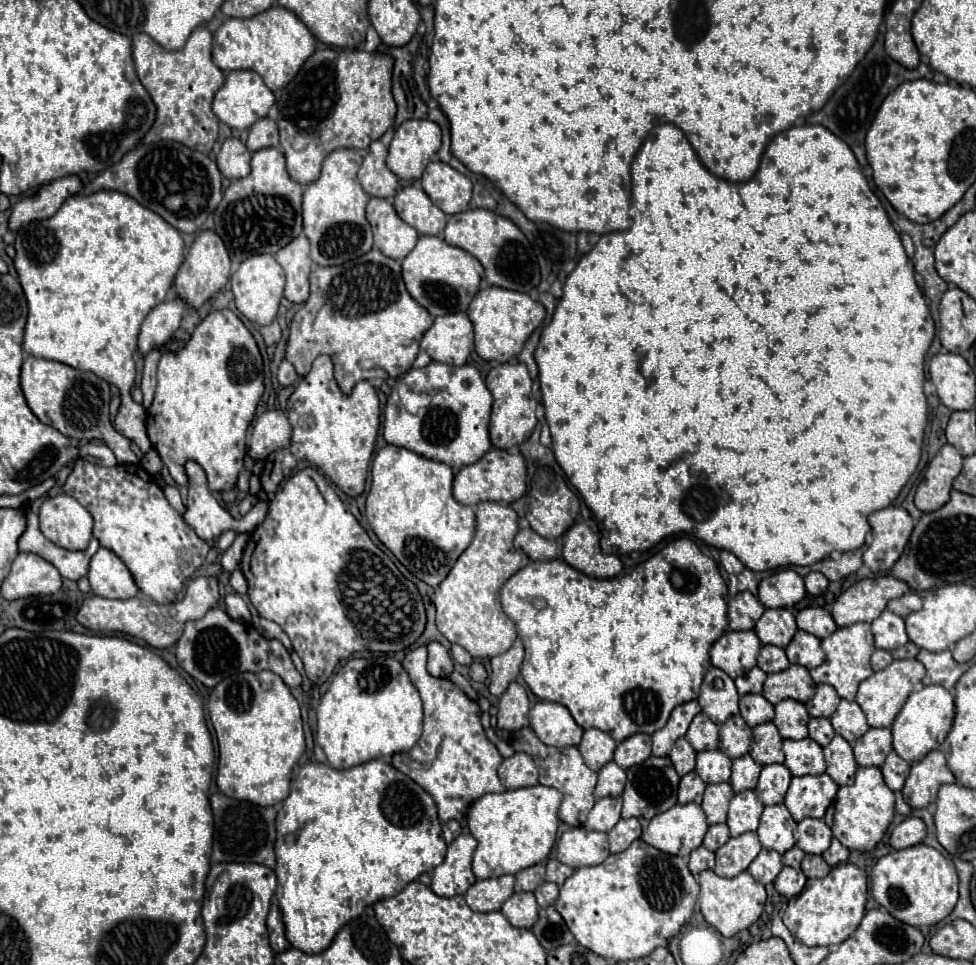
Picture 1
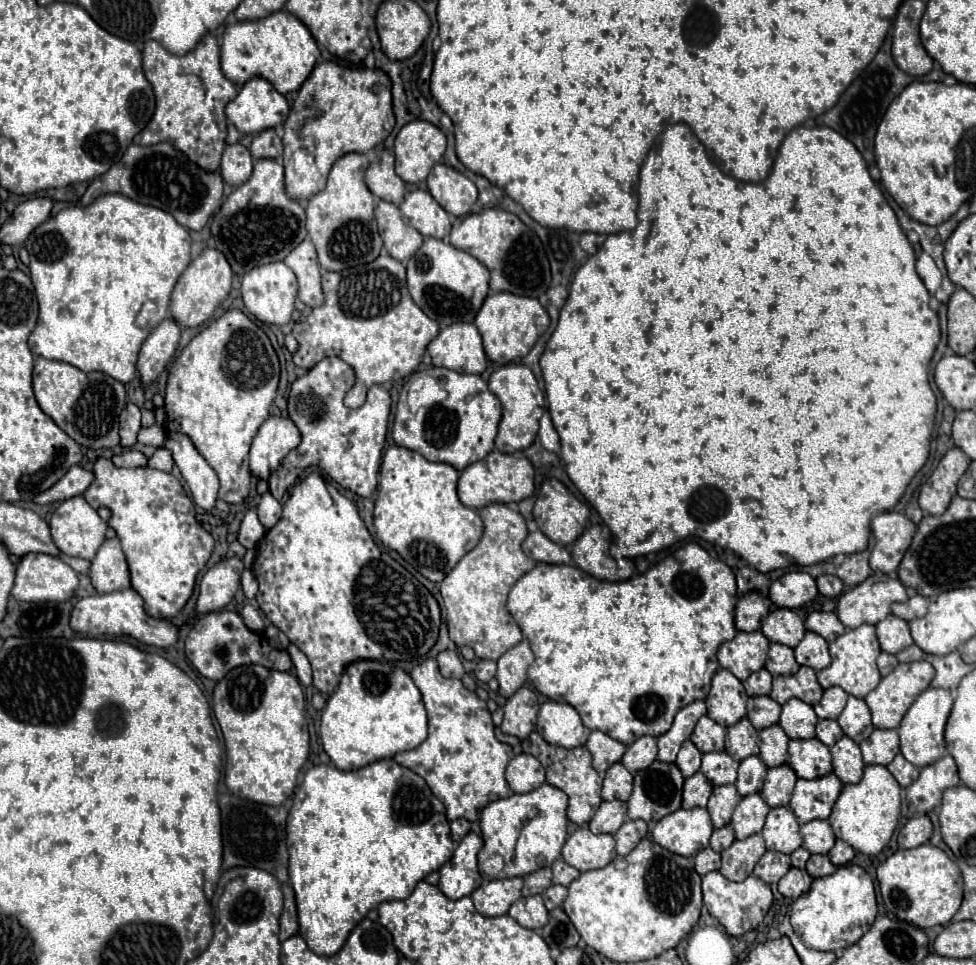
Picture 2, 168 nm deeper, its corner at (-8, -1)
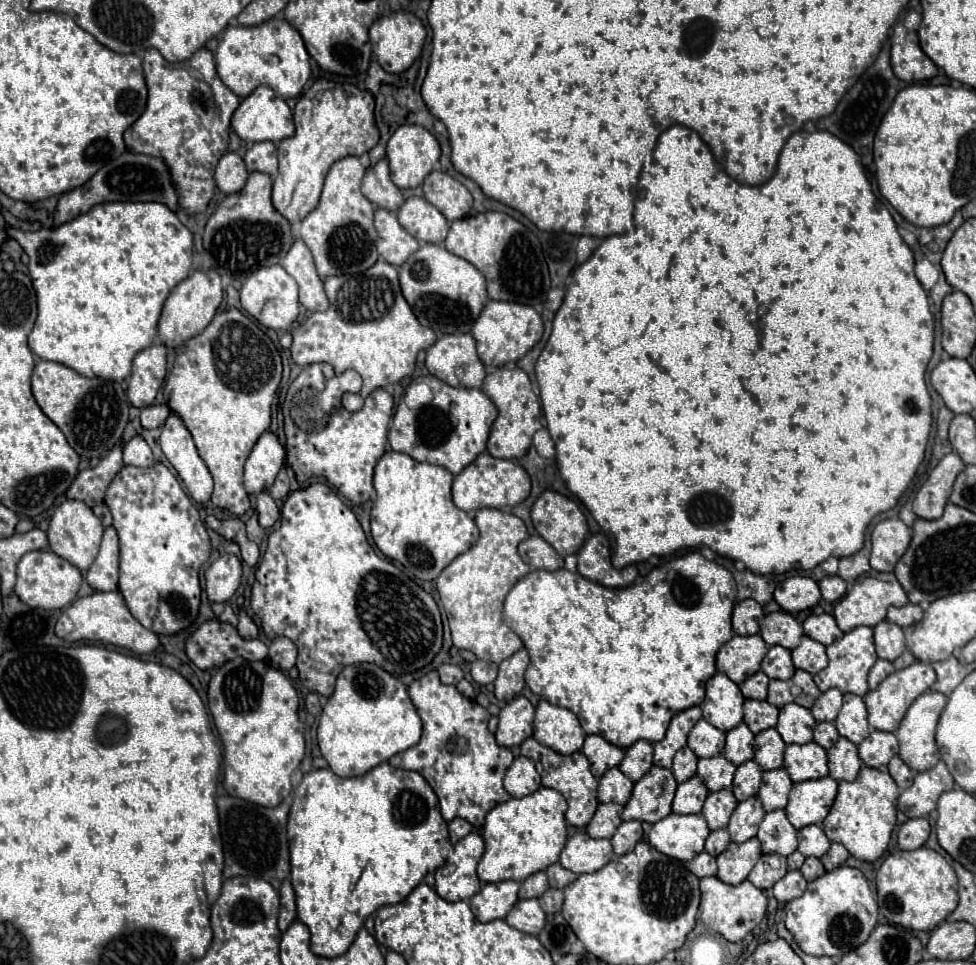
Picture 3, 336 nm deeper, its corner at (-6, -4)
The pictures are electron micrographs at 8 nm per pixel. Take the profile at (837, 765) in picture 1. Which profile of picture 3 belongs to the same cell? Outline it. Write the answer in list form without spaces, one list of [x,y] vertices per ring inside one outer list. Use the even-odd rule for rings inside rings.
[[[845,737],[827,751],[829,755],[829,775],[837,781],[853,781],[861,769],[861,759],[857,753],[857,745]]]

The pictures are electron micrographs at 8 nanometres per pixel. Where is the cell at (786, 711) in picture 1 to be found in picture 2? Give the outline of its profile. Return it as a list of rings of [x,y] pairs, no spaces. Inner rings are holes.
[[[791,698],[787,704],[783,704],[779,724],[789,738],[815,738],[817,720],[819,718],[811,704]]]

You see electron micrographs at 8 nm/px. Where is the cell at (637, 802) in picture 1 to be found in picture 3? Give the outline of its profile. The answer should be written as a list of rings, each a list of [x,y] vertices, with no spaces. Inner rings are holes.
[[[651,767],[633,787],[631,799],[625,803],[623,821],[647,821],[657,823],[671,813],[677,781],[669,769]]]

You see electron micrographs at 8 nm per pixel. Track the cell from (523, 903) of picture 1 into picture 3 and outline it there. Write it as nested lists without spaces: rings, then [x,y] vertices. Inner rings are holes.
[[[521,899],[507,915],[507,925],[521,933],[539,935],[545,927],[545,911],[539,905],[539,899]]]

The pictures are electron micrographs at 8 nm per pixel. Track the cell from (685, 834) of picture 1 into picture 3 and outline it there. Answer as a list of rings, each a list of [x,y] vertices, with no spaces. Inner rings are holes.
[[[671,813],[657,821],[649,831],[649,843],[679,861],[691,861],[703,851],[709,827],[701,813],[697,815],[677,815]]]

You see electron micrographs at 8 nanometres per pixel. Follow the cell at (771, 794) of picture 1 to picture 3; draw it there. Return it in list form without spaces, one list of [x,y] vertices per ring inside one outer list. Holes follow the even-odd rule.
[[[785,769],[765,771],[763,783],[761,783],[761,789],[759,789],[759,799],[765,807],[765,811],[785,809],[791,787],[793,787],[793,783],[791,783],[789,773]]]

